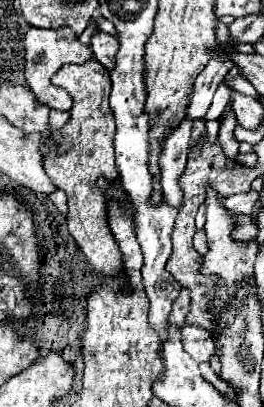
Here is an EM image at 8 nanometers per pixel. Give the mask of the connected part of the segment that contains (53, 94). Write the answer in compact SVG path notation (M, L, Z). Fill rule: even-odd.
M29 28L25 38L23 38L23 60L25 60L25 80L35 94L37 102L51 108L51 110L61 110L67 112L71 108L71 96L65 90L59 90L51 84L51 76L65 64L83 64L91 58L91 48L83 46L77 42L73 30L69 28L59 28L59 30L43 30L43 28Z

